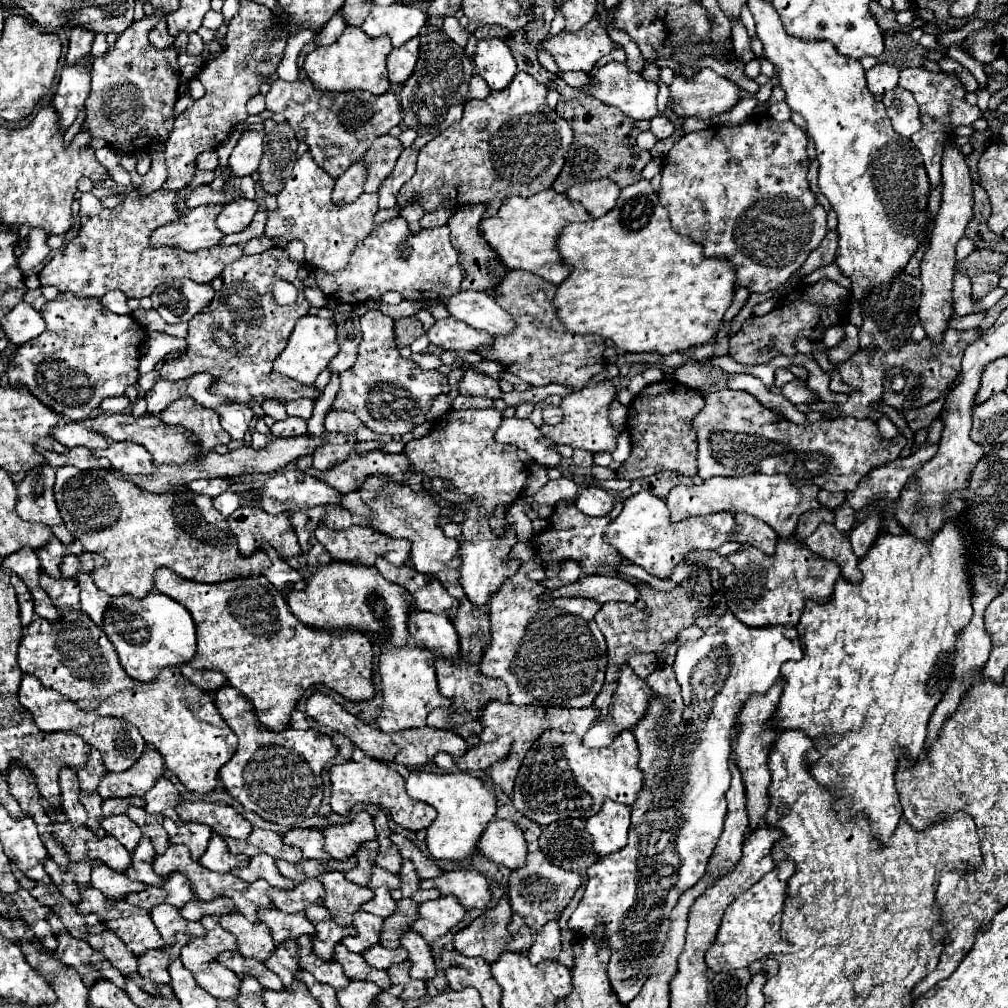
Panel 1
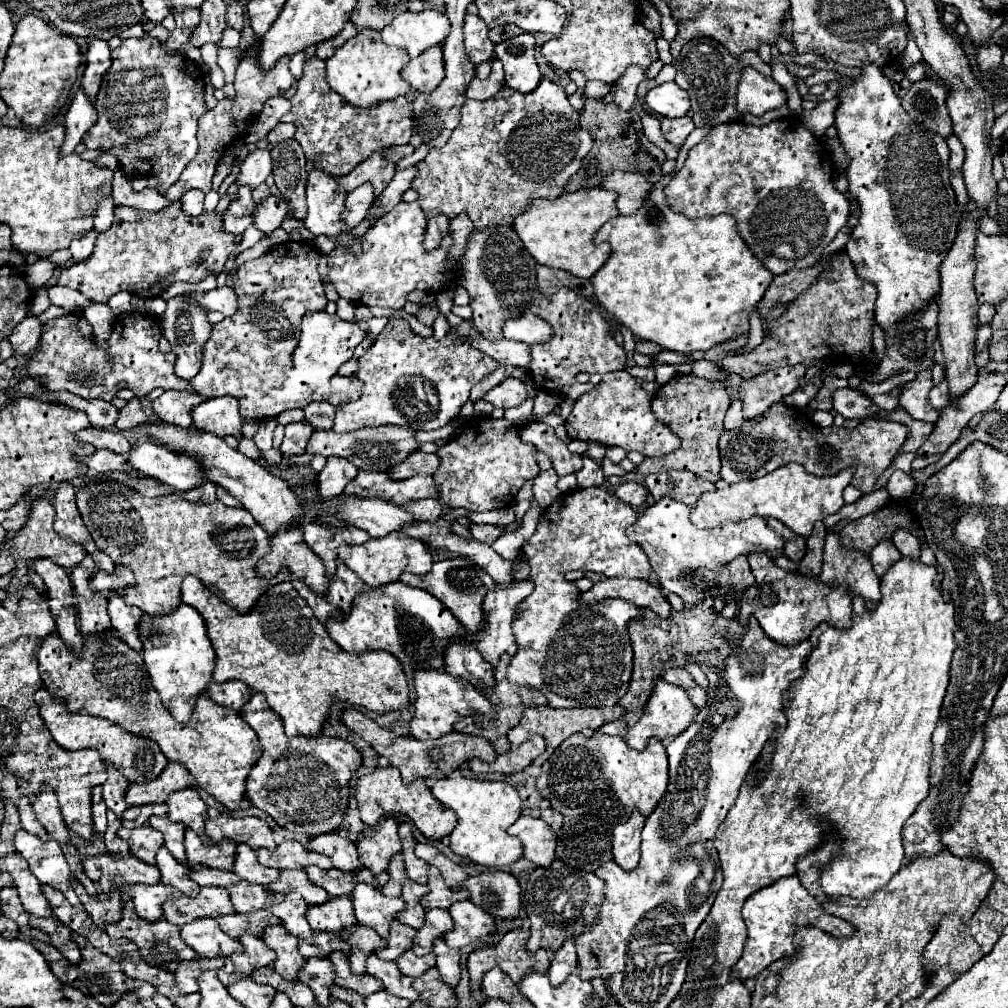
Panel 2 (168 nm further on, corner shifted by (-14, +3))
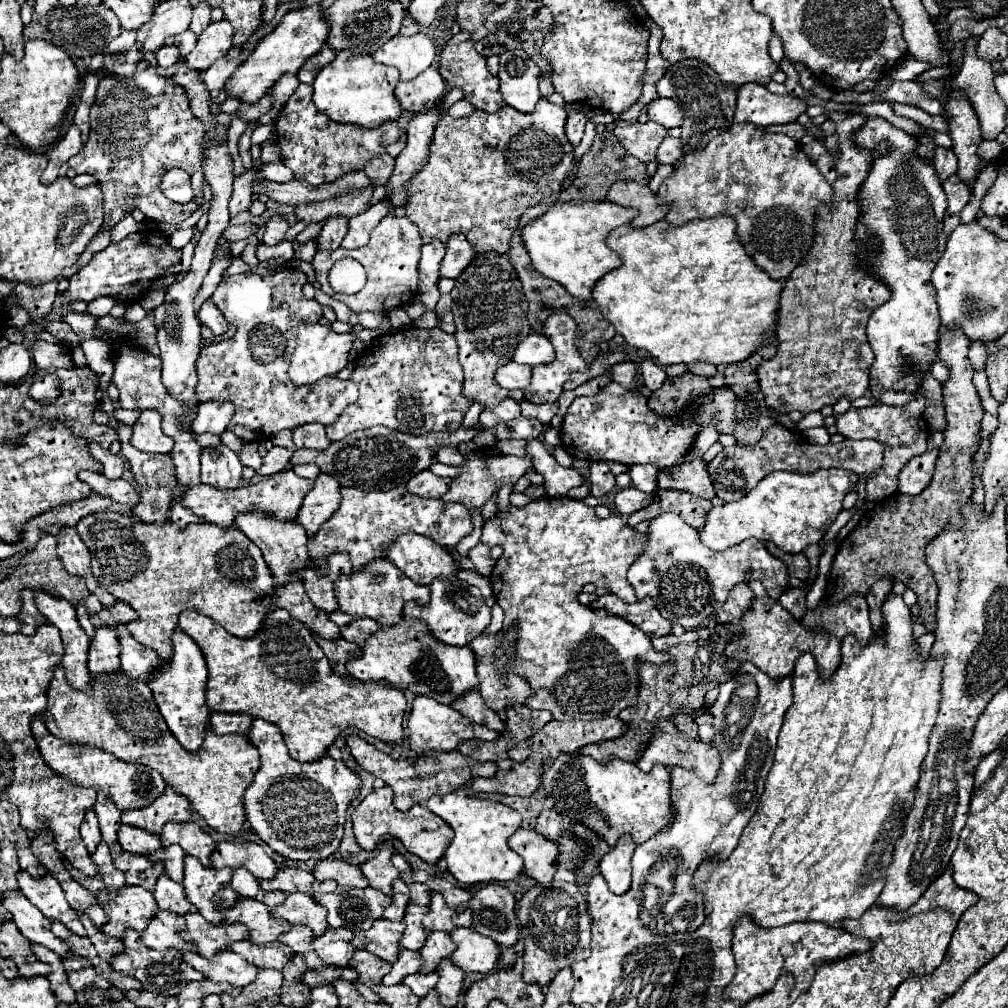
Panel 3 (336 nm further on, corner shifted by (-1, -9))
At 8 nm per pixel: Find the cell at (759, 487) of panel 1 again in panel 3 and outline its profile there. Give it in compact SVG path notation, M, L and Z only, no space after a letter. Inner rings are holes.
M831 468L814 474L772 472L742 500L710 508L706 524L698 530L700 542L712 550L726 550L746 538L770 540L788 554L802 552L808 544L816 544L828 532L830 524L842 510L842 498L858 482L850 471Z

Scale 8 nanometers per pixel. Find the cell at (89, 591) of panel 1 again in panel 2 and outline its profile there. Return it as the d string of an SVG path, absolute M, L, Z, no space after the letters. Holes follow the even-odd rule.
M111 592L109 616L111 616L111 622L113 622L113 628L115 628L117 636L121 640L125 640L127 646L131 646L137 652L141 652L143 646L139 644L137 626L139 626L139 620L141 620L143 612L139 608L135 608L135 606L127 606L119 594Z

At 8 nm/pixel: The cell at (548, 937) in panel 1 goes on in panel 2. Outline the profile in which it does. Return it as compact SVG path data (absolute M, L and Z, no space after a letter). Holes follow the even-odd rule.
M569 938L559 952L555 952L555 958L551 962L551 968L547 972L551 986L559 986L569 974L577 972L577 952L575 952L575 942Z

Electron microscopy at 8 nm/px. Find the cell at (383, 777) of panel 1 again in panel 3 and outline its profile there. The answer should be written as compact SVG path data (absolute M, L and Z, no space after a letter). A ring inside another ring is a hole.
M382 786L378 790L372 790L352 812L352 824L354 824L354 836L356 842L360 844L360 848L364 850L374 850L378 846L378 842L382 842L384 838L398 838L404 842L406 850L412 852L414 856L436 864L442 856L442 852L446 850L446 844L450 844L452 840L452 828L438 816L434 816L428 808L414 804L408 812L400 812L394 804L392 804L392 788L390 786Z

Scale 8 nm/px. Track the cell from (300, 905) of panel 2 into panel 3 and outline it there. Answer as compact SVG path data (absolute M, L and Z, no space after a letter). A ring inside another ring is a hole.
M292 924L292 928L284 934L280 934L278 940L286 942L294 950L294 954L306 954L306 952L312 950L312 944L310 944L312 936L314 934L312 934L310 928L302 926L302 924Z

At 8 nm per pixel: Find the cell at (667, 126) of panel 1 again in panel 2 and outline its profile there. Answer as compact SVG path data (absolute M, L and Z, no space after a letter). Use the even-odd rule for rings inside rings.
M683 116L683 118L663 118L661 130L663 130L663 136L671 144L681 146L685 142L685 138L695 130L695 124L693 124L693 120L689 116Z

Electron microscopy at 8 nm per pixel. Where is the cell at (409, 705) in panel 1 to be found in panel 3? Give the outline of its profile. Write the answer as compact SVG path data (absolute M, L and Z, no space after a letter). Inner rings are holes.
M416 696L414 704L412 704L412 712L408 718L408 732L410 732L410 748L416 754L422 754L426 750L438 750L438 752L448 752L448 750L456 750L456 746L464 740L470 738L478 738L478 740L496 740L498 732L482 726L482 724L474 724L470 722L466 716L462 716L460 712L456 712L454 708L450 708L448 704L436 702L430 696Z

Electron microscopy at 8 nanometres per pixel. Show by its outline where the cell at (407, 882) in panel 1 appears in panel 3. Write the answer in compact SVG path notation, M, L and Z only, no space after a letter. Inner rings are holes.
M432 894L430 912L422 918L422 924L426 932L432 932L432 930L450 932L452 928L456 928L456 912L446 906L442 894Z

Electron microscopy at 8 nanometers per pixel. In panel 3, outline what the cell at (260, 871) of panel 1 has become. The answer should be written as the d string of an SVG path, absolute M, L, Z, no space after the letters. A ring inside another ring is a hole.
M302 892L286 894L286 900L278 904L272 914L288 920L290 924L304 924L312 928L314 936L320 936L328 928L326 908L322 908L318 902L314 902L312 896Z

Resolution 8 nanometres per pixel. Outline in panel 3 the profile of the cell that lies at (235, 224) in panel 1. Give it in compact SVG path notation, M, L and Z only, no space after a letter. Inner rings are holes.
M272 216L264 224L264 234L262 234L262 244L278 244L284 240L284 232L288 230L288 222L282 216Z

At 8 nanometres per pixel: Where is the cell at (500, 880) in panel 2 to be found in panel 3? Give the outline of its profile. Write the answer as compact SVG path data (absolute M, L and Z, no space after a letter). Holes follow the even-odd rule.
M500 884L482 886L468 902L468 908L474 912L472 928L482 936L490 936L496 944L512 946L520 936L514 904L516 900L508 888Z

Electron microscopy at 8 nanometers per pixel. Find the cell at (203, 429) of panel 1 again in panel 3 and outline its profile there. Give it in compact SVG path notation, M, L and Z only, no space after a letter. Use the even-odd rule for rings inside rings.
M202 402L198 406L196 418L192 420L190 428L196 436L204 432L220 436L226 430L232 414L234 414L234 406L230 402Z

